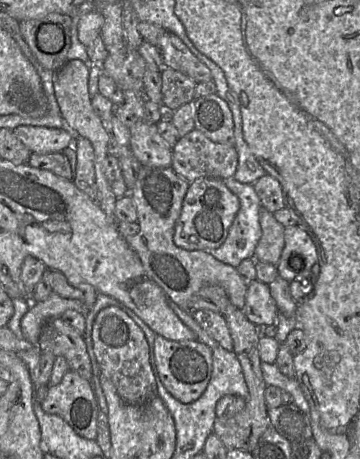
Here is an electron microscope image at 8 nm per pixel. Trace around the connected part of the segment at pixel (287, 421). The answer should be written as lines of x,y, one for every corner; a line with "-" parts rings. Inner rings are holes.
294,402
268,409
269,423
289,441
311,438
312,431
308,414

